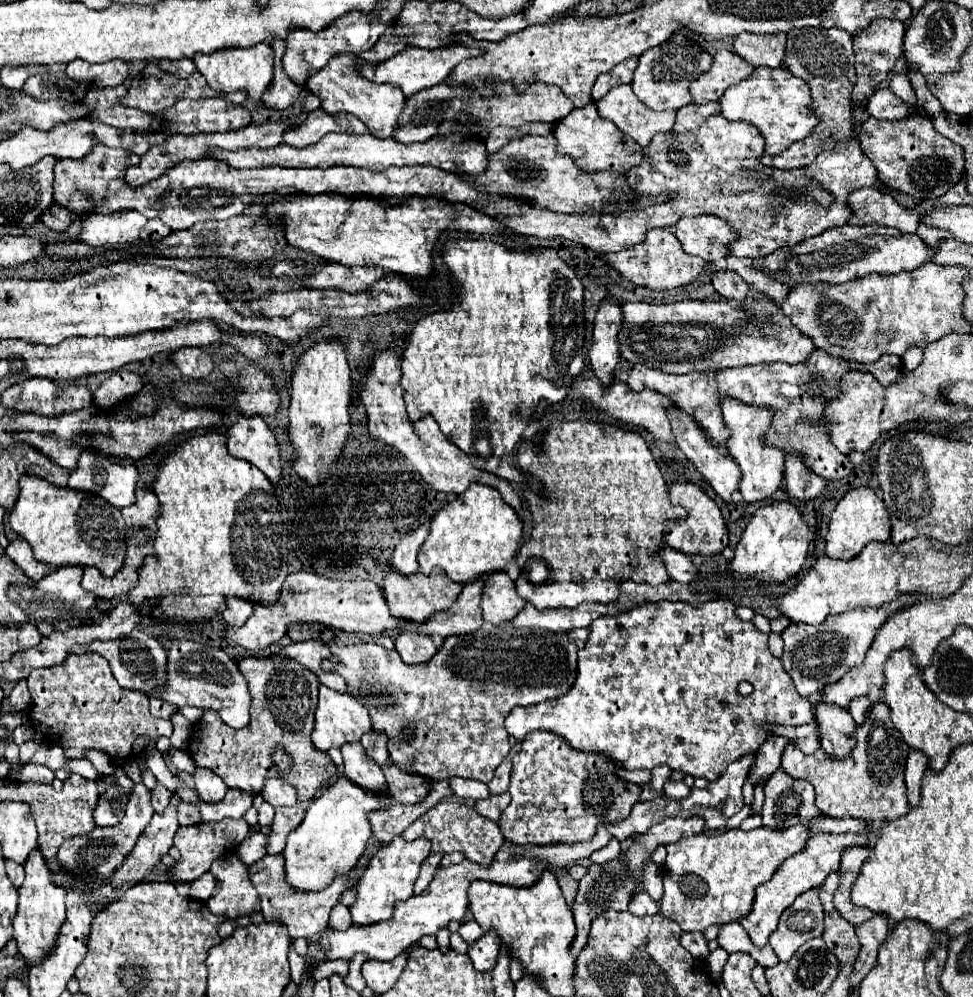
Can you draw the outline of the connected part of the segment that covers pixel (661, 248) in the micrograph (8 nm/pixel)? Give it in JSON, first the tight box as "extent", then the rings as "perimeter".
{"extent":[606,229,706,291],"perimeter":[[[650,229],[650,231],[646,231],[646,239],[642,243],[622,249],[618,253],[606,253],[606,259],[618,273],[622,273],[634,285],[662,289],[662,291],[696,281],[700,271],[706,265],[700,257],[692,257],[692,255],[684,253],[680,241],[666,229]]]}

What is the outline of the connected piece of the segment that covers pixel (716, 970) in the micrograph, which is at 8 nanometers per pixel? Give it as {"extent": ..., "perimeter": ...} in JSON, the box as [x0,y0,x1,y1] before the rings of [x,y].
{"extent":[706,947,728,979],"perimeter":[[[718,947],[718,949],[714,949],[714,951],[710,953],[710,957],[706,959],[706,963],[708,963],[710,971],[712,971],[712,973],[710,973],[712,979],[718,979],[718,977],[722,975],[722,967],[724,967],[726,959],[728,959],[728,951],[722,949],[722,947]]]}

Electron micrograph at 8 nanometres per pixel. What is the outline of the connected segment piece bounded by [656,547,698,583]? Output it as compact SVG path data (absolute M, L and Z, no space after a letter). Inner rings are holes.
M664 547L656 553L656 557L664 563L668 577L674 579L674 581L690 583L692 579L698 577L698 569L690 563L690 559L684 553L676 553L674 549Z

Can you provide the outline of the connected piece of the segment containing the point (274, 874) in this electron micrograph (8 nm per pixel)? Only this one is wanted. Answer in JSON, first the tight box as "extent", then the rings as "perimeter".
{"extent":[248,855,362,939],"perimeter":[[[266,855],[260,861],[256,861],[254,865],[250,865],[248,873],[250,873],[252,885],[256,887],[256,891],[260,895],[260,907],[262,907],[264,919],[270,919],[270,921],[282,919],[284,925],[288,927],[288,933],[292,939],[309,939],[310,936],[316,935],[328,927],[330,911],[334,909],[334,905],[340,903],[342,893],[358,883],[362,869],[354,867],[348,873],[334,877],[334,881],[320,893],[302,893],[298,889],[290,889],[290,883],[286,881],[286,871],[284,871],[284,855]]]}

